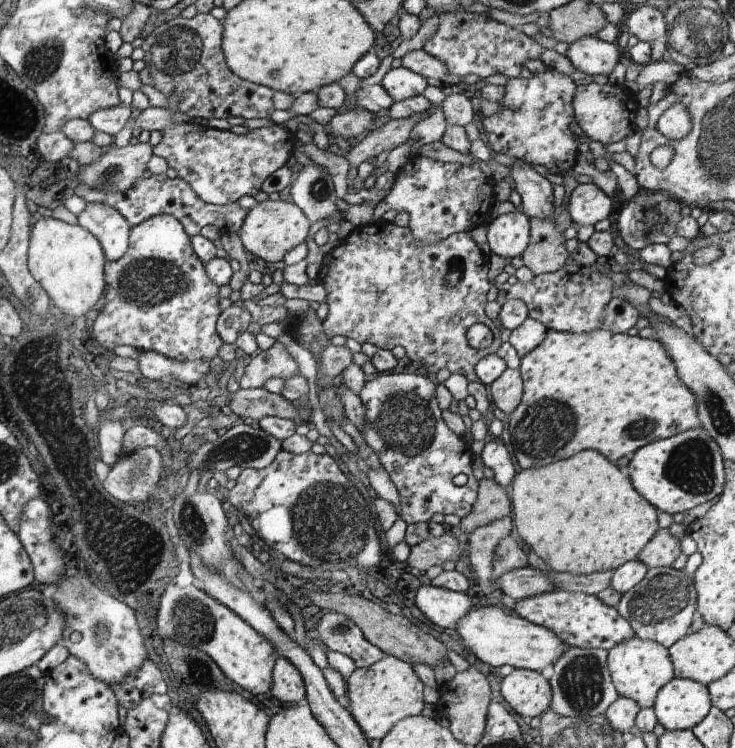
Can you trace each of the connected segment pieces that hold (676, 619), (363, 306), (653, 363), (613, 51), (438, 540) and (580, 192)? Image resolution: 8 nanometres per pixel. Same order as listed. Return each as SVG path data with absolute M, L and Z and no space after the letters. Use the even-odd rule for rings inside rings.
M673 566L648 569L642 582L621 595L617 606L617 611L630 623L636 636L659 642L667 649L688 634L696 610L697 594L693 578L688 577L683 569L674 569Z
M383 218L380 220L373 221L367 225L361 226L347 236L338 247L335 247L330 254L330 277L328 277L328 270L324 274L324 270L320 271L319 279L322 283L325 284L325 288L328 291L327 294L327 303L328 303L328 314L327 318L323 320L323 330L330 339L337 334L346 336L347 338L354 338L360 343L369 342L378 346L379 349L386 349L391 351L395 346L402 346L406 351L405 355L412 360L415 364L422 364L429 368L430 373L437 373L440 369L447 368L450 370L451 374L459 374L467 378L467 389L469 394L474 396L476 399L476 409L482 416L485 415L486 410L490 407L490 400L486 397L486 385L478 378L474 367L482 358L485 356L490 356L490 354L498 354L498 350L502 350L502 330L506 330L505 326L502 326L502 322L494 321L494 318L490 318L490 301L488 300L488 294L490 294L490 289L494 288L494 278L490 278L490 257L486 255L486 250L482 250L482 246L478 242L474 242L474 234L468 234L467 231L462 231L461 233L454 233L452 236L445 238L444 240L437 242L436 245L428 245L427 247L417 247L414 245L414 236L408 227L399 227L393 222L388 222ZM455 270L462 271L462 278L460 284L456 286L450 286L444 284L444 277L447 272L452 272ZM476 322L481 322L490 326L490 330L494 332L496 339L492 343L492 346L489 346L485 349L475 349L468 344L466 340L467 330L476 324Z
M602 328L589 333L548 330L542 344L521 358L519 371L523 395L517 409L509 416L508 450L512 456L515 452L523 469L561 461L584 449L597 450L610 462L616 462L648 443L702 428L696 397L680 380L675 362L658 338L611 333Z
M597 35L585 36L569 44L565 56L575 68L586 74L609 75L620 61L620 48L617 42L609 43Z
M448 531L440 537L430 535L425 541L411 547L407 563L413 570L426 571L430 566L440 566L449 560L456 563L462 553L458 541Z
M579 184L568 200L571 219L582 226L594 226L604 218L612 218L615 209L612 199L596 184Z

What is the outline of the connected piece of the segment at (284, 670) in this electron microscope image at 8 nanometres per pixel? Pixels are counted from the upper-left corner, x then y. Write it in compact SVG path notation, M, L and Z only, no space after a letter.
M279 656L274 665L274 686L270 703L279 705L300 703L306 696L304 676L290 659Z

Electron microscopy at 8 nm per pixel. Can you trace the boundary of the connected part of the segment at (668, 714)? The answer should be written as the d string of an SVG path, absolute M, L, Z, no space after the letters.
M674 677L658 691L653 707L666 730L688 730L702 722L713 706L707 685Z

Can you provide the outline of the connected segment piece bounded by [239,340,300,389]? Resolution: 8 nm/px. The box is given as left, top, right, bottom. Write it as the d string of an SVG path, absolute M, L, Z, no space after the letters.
M276 340L270 349L260 352L255 358L248 358L239 383L242 389L260 389L270 378L288 379L296 375L300 375L298 363L282 342Z

